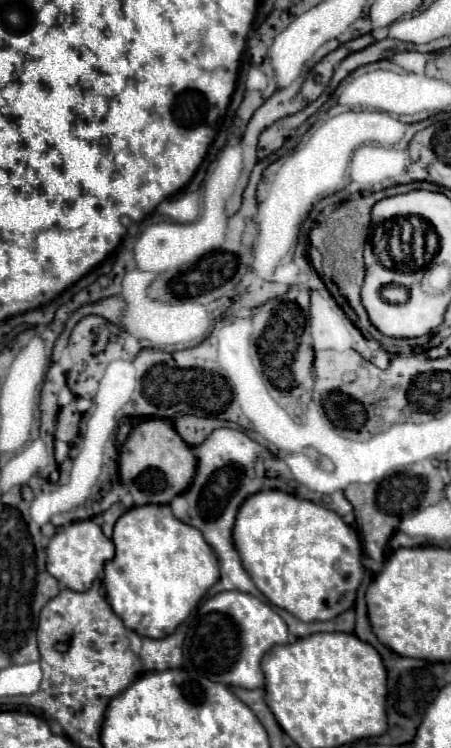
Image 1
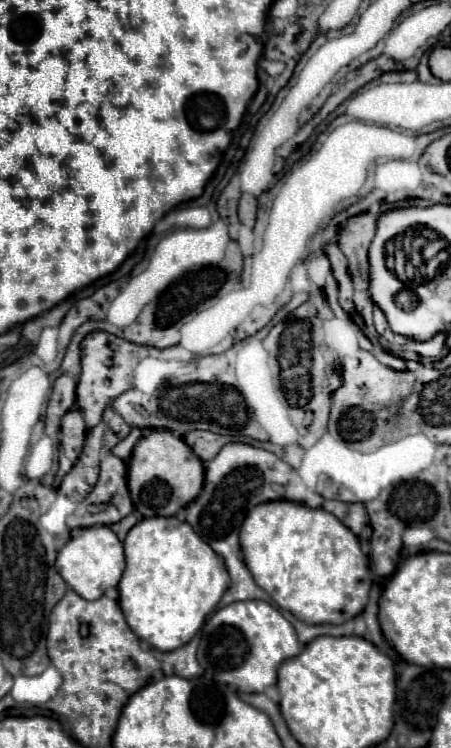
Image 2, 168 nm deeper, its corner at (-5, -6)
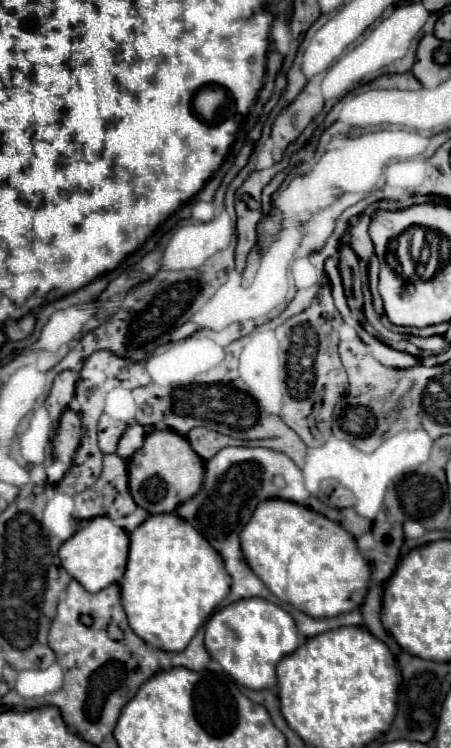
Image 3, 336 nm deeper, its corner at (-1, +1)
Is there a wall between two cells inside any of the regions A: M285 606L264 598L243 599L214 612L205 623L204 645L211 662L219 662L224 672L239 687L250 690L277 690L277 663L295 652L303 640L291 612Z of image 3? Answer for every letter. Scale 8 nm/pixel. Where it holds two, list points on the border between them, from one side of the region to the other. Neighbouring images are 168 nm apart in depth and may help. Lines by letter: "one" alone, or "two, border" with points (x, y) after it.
A: one

